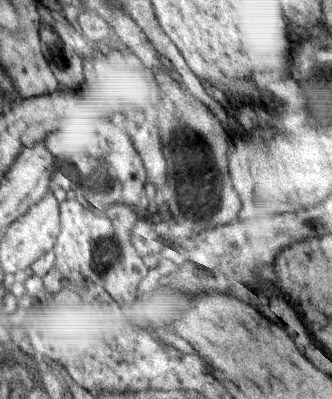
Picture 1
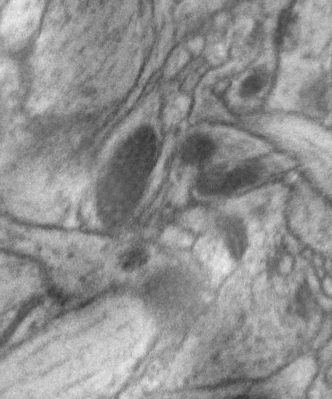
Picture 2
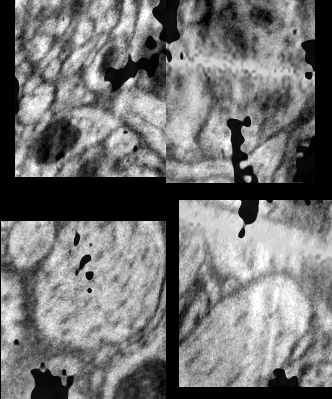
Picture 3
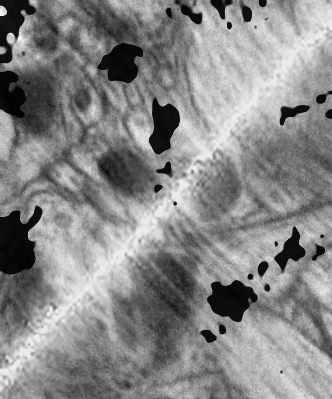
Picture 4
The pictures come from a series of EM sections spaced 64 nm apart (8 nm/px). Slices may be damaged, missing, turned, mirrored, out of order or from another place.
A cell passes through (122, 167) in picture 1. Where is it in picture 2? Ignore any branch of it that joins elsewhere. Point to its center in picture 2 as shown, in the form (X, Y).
(210, 143)

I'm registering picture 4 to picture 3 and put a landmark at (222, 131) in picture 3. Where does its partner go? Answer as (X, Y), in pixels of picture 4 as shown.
(86, 345)

